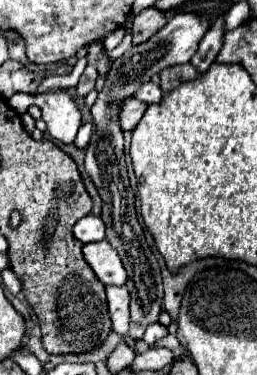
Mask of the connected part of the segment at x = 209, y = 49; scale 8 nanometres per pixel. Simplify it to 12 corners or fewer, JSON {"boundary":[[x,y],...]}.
{"boundary":[[224,16],[216,18],[208,36],[200,40],[190,64],[206,72],[220,52]]}

